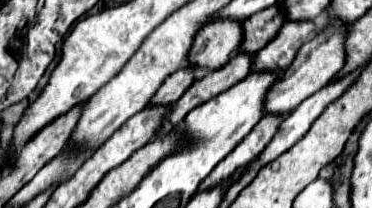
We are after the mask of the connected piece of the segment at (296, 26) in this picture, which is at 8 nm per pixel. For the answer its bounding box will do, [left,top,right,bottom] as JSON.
[253,21,317,71]

